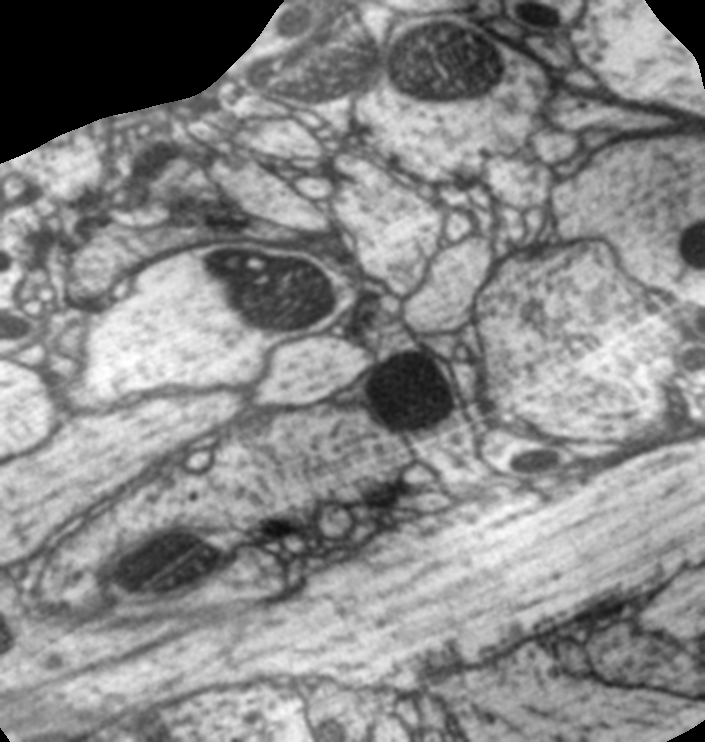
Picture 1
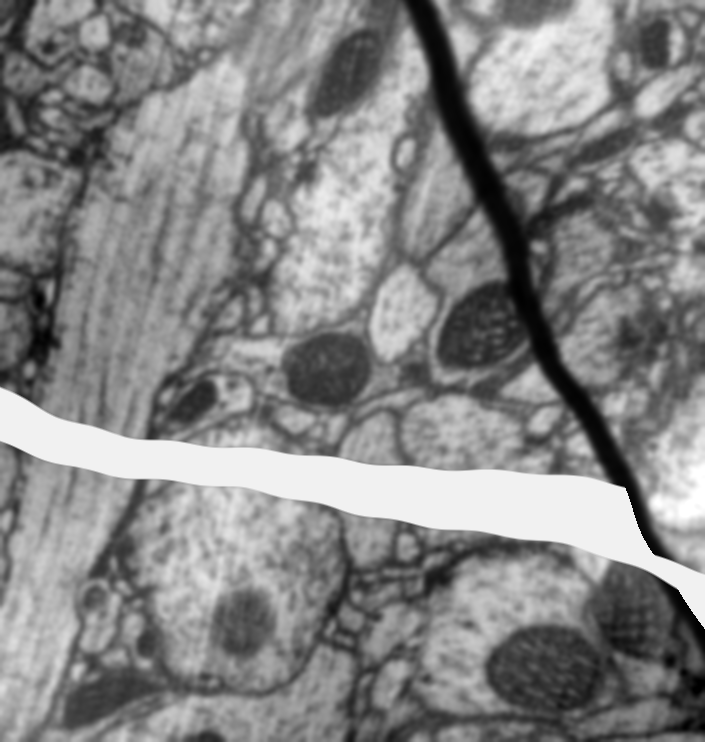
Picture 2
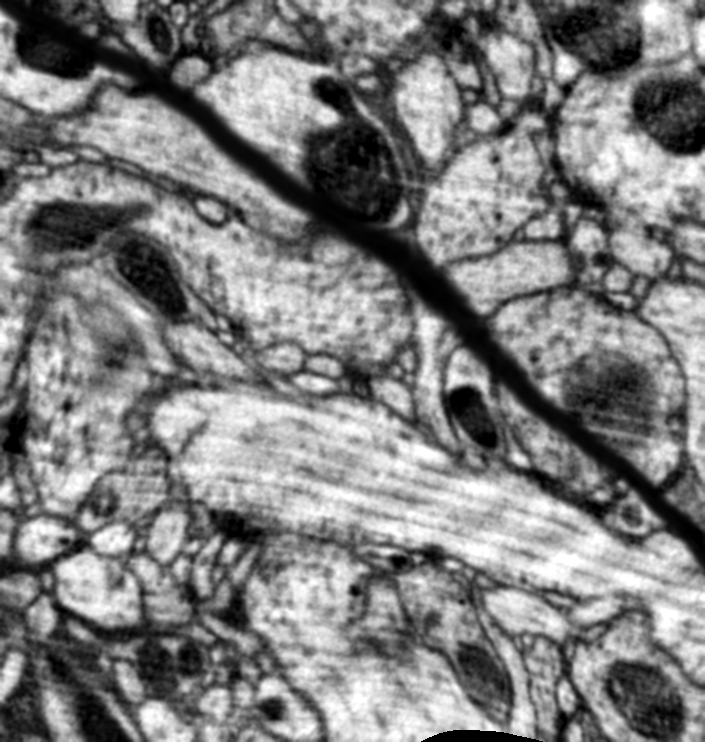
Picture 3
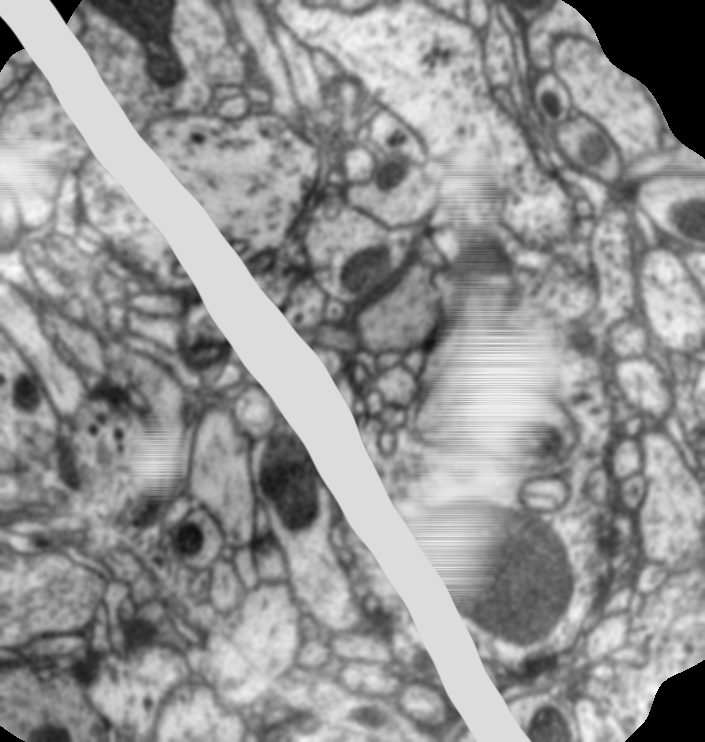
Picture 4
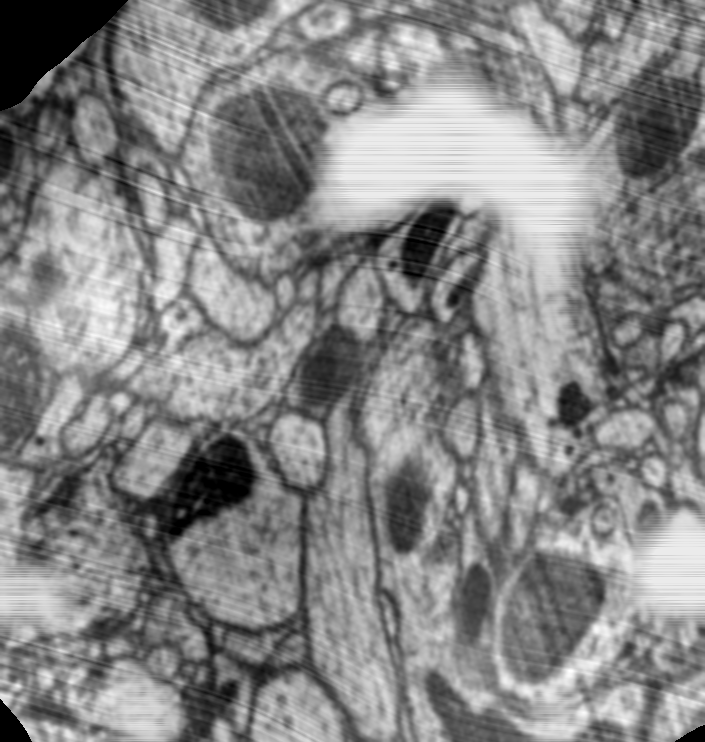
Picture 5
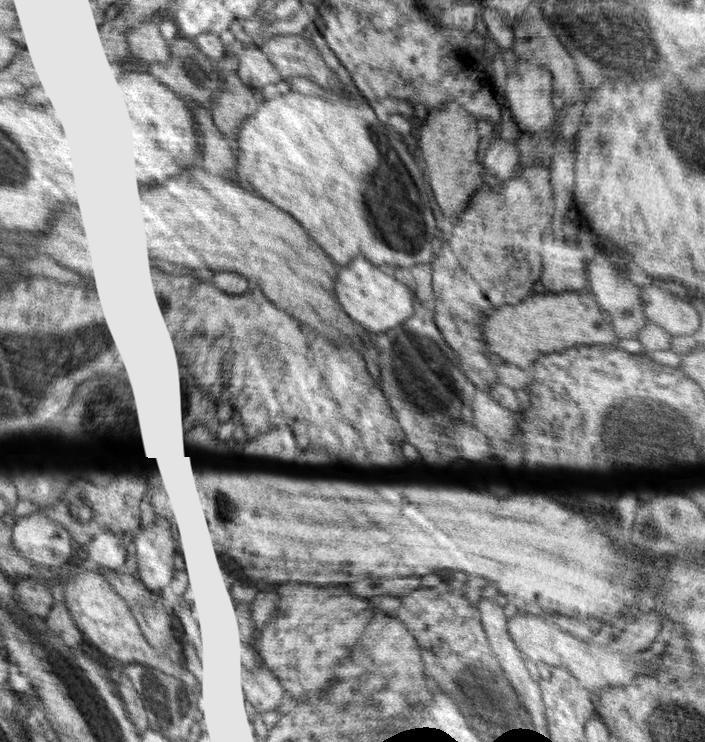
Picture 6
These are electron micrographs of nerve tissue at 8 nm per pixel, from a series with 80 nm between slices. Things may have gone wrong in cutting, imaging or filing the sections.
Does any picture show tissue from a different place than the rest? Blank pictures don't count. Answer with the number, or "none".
4

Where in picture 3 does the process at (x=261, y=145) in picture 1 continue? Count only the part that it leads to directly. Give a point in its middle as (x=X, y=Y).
(x=514, y=62)

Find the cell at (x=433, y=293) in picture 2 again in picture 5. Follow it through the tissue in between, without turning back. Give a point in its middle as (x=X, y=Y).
(x=300, y=448)

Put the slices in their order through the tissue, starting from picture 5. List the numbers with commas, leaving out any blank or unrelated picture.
5, 6, 3, 2, 1

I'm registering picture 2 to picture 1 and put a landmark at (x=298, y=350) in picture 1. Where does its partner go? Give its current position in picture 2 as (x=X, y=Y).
(x=429, y=305)

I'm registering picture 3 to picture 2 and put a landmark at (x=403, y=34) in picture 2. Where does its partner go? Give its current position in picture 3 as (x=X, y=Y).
(x=119, y=211)

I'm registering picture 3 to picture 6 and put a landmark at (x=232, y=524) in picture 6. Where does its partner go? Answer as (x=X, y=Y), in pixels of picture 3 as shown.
(x=238, y=481)

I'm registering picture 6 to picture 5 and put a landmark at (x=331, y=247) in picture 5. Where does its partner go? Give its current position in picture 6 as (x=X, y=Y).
(x=537, y=442)

